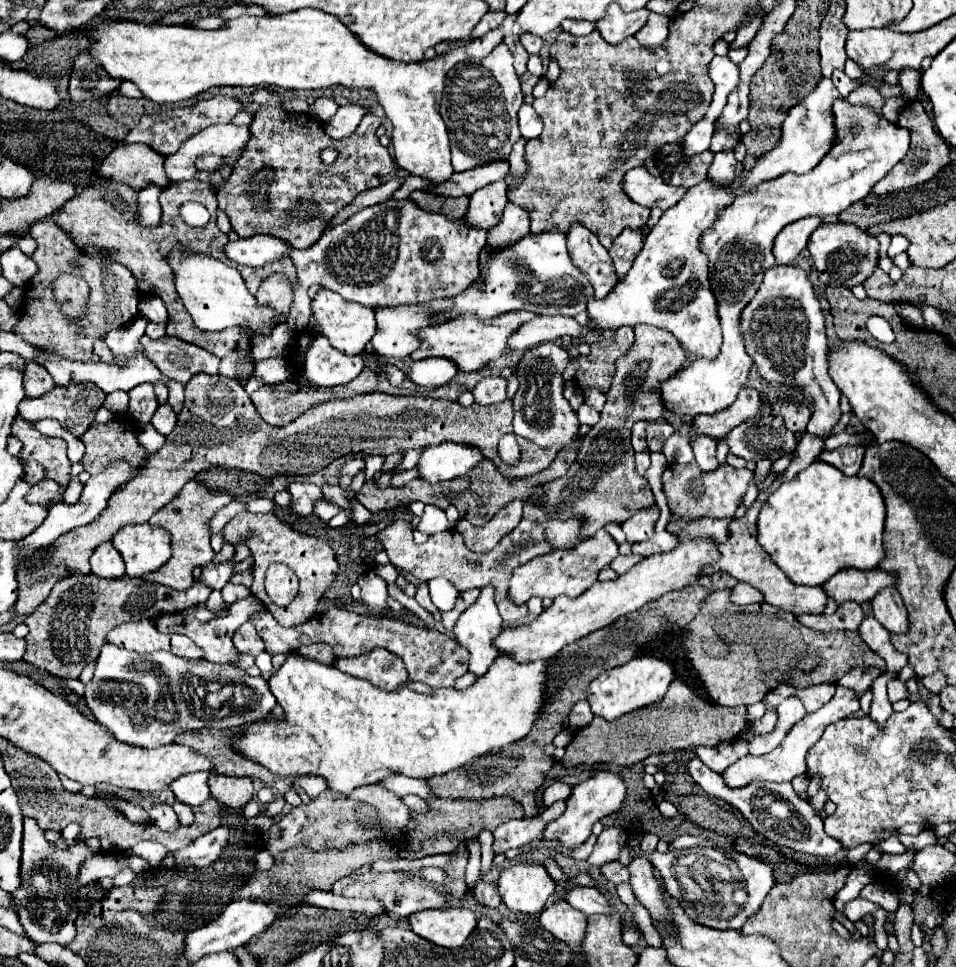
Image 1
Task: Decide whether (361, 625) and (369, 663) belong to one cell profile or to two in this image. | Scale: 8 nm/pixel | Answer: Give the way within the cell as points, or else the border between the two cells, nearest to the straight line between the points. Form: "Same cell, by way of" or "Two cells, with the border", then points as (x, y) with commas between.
Two cells, with the border (337, 659), (360, 657), (377, 649), (384, 649), (397, 656), (404, 663), (405, 669), (408, 671), (409, 681)

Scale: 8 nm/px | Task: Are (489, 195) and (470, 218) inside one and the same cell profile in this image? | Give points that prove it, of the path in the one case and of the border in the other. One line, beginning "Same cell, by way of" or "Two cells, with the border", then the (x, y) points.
Same cell, by way of (483, 208)

